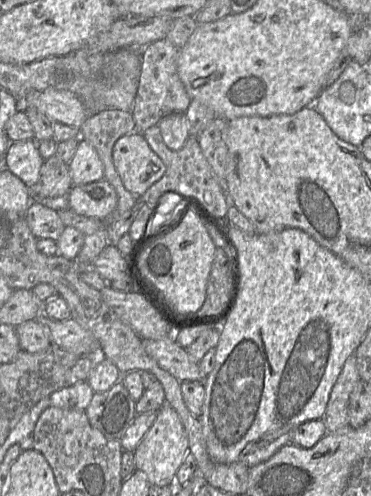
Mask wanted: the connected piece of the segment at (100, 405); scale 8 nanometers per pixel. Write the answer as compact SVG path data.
M120 380L109 390L94 393L85 412L90 424L98 429L106 438L120 440L137 415L136 401L133 400Z

